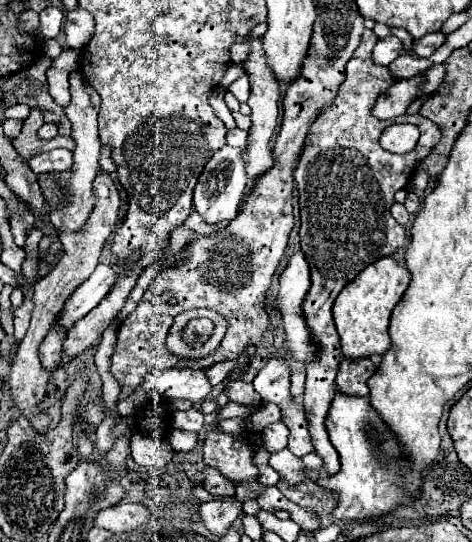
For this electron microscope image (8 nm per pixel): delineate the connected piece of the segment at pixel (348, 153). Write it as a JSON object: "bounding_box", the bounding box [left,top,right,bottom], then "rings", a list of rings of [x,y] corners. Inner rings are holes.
{"bounding_box":[295,29,441,475],"rings":[[[365,29],[359,47],[347,63],[345,81],[339,87],[339,95],[335,103],[325,109],[311,125],[305,151],[295,169],[301,205],[301,251],[305,253],[311,269],[311,289],[305,295],[305,305],[301,305],[301,309],[305,313],[305,321],[309,321],[309,329],[313,329],[313,341],[321,345],[321,357],[305,361],[307,381],[303,405],[307,411],[315,453],[325,461],[329,475],[335,475],[341,467],[339,455],[325,429],[325,417],[335,397],[335,375],[341,363],[339,335],[333,323],[331,307],[339,291],[365,267],[369,267],[373,261],[379,261],[381,257],[393,255],[399,247],[403,247],[405,227],[399,225],[389,213],[391,205],[395,203],[393,195],[409,183],[417,163],[427,157],[441,139],[437,125],[425,117],[405,115],[397,121],[379,121],[371,115],[375,99],[395,83],[387,67],[375,65],[371,61],[371,49],[375,43],[377,35],[371,29]],[[393,123],[413,123],[421,131],[413,151],[405,155],[393,155],[379,145],[383,129]]]}

